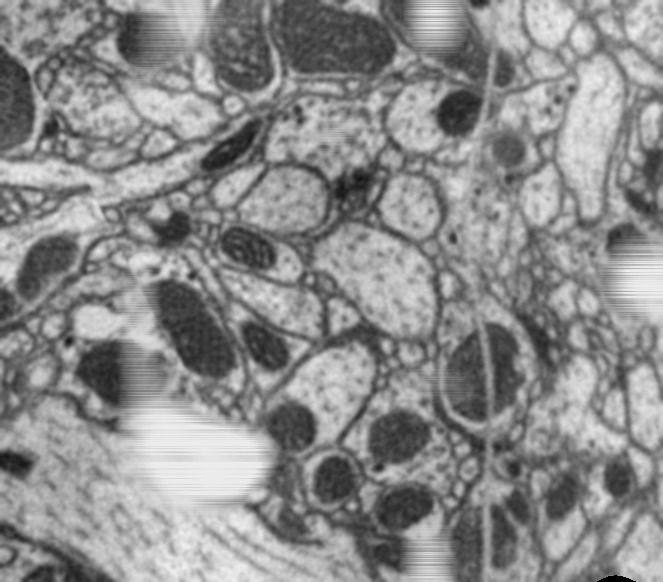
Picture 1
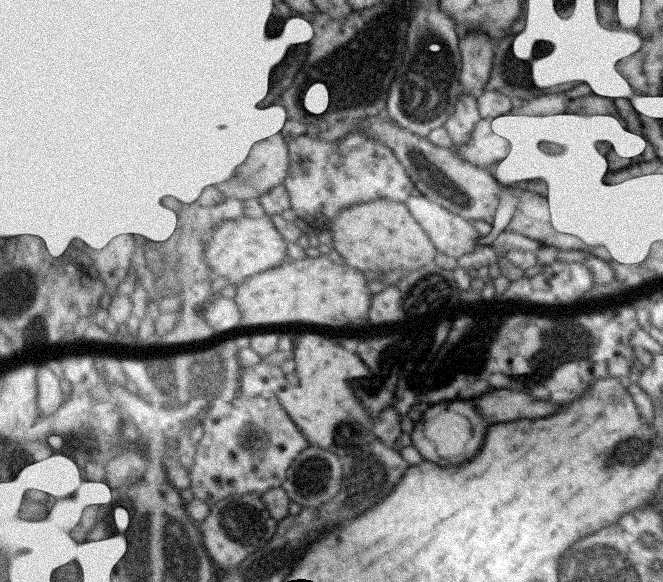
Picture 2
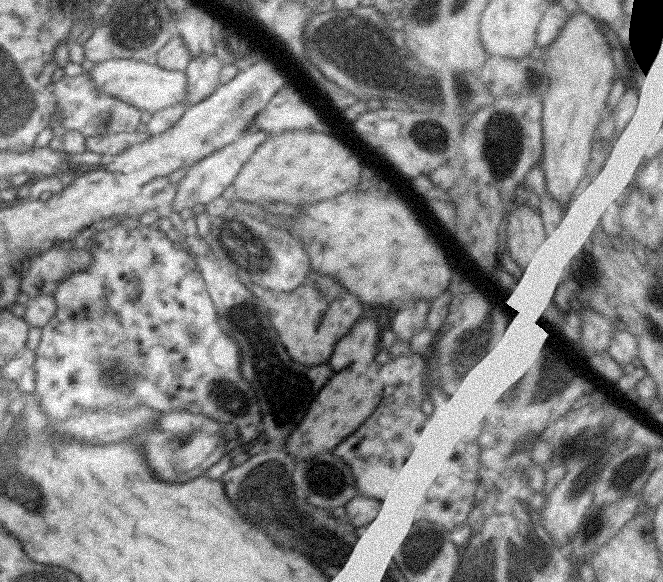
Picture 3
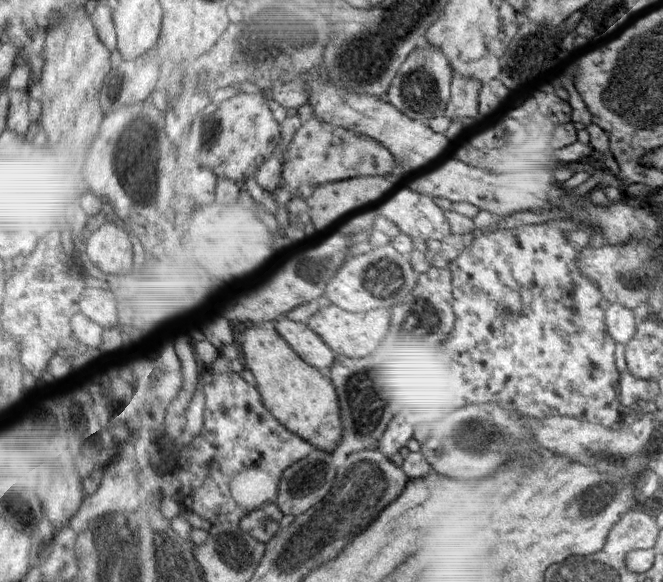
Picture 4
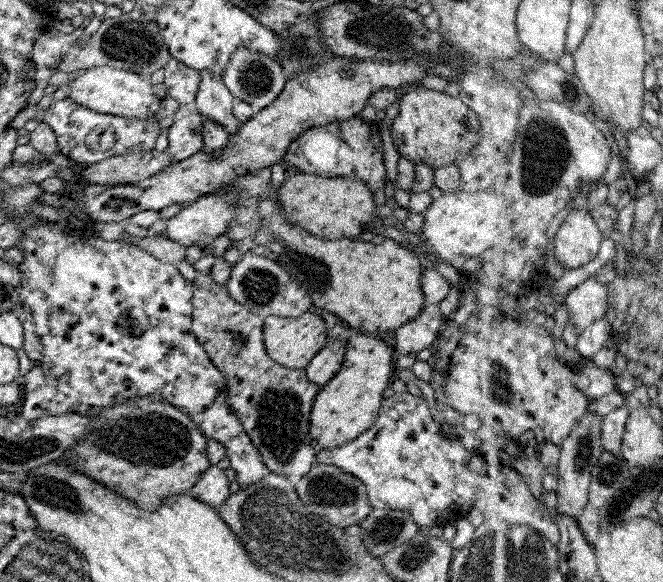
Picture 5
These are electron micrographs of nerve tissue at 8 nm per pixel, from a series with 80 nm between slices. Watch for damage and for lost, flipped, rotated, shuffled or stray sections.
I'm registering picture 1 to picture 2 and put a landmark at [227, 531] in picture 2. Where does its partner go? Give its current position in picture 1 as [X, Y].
[421, 519]

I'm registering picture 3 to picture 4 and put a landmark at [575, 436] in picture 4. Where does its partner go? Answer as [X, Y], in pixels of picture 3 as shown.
[67, 432]

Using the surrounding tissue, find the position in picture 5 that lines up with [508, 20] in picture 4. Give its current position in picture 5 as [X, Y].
[162, 4]

